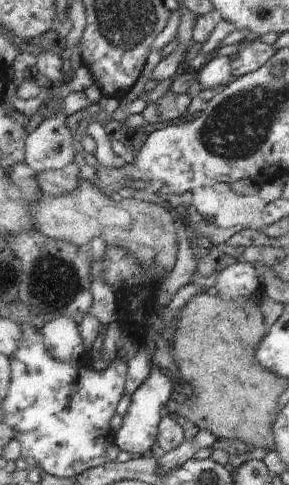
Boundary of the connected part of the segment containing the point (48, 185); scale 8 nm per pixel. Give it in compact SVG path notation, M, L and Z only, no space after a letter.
M75 163L66 165L58 170L45 170L36 174L36 182L44 195L53 197L64 196L79 187L80 181L83 180L79 176L79 170L80 167Z

